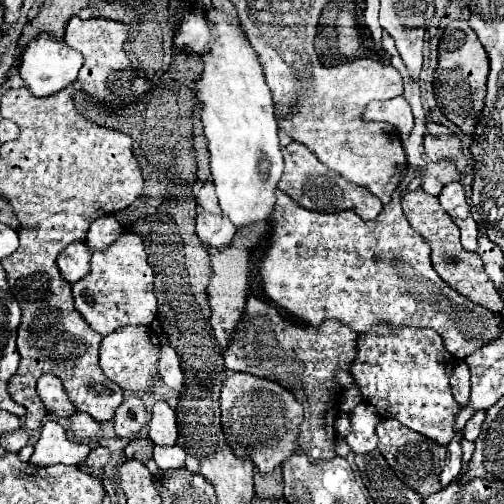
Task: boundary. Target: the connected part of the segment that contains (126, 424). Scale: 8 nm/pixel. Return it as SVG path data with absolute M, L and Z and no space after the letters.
M129 396L123 400L123 404L117 408L115 418L113 418L113 428L115 428L115 436L117 438L133 438L137 436L143 426L147 424L147 410L145 404L139 396Z

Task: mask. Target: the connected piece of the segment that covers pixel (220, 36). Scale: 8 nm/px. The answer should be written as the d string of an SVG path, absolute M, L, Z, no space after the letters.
M215 8L207 12L207 22L211 24L211 42L203 54L203 74L197 82L197 96L203 104L203 130L209 140L209 156L211 156L211 174L217 190L217 198L223 214L237 226L249 226L259 220L267 220L275 208L275 190L283 174L283 156L277 136L277 120L273 114L271 90L263 80L263 70L259 58L249 42L245 42L237 28L231 26L225 14L219 14Z

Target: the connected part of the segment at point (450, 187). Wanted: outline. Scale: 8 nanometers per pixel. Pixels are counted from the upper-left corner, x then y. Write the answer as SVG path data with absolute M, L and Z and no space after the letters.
M449 182L443 186L439 194L439 204L441 208L451 216L451 220L459 226L461 230L461 244L465 250L475 252L477 250L477 222L471 216L471 208L465 198L465 190L459 182Z

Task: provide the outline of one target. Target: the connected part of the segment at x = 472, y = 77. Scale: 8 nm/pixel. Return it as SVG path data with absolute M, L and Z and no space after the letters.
M461 20L451 22L445 28L439 42L439 66L433 80L433 90L435 90L435 98L441 112L453 124L457 124L463 130L463 134L473 136L477 128L479 114L485 106L487 74L489 74L489 56L481 46L475 30L467 22L461 22Z

